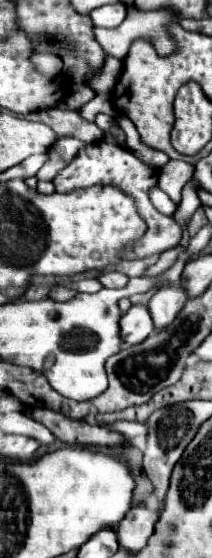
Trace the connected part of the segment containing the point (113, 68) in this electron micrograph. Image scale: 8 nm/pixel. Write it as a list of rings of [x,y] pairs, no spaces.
[[[105,55],[105,61],[103,65],[99,67],[99,71],[87,81],[87,85],[97,93],[97,95],[107,95],[113,85],[117,83],[119,75],[121,75],[121,69],[123,69],[123,63],[113,57],[113,55]]]

